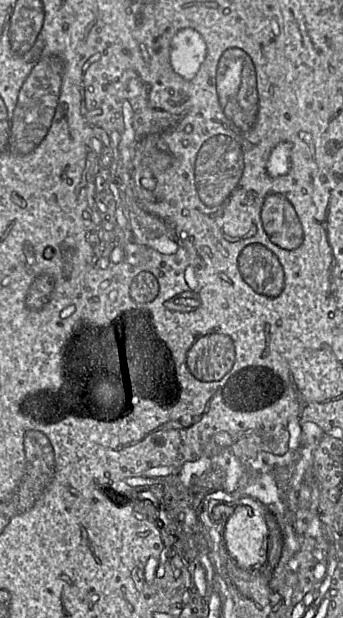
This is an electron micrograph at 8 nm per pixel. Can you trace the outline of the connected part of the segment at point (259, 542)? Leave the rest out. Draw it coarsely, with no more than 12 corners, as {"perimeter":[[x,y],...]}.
{"perimeter":[[239,506],[223,537],[236,564],[264,564],[265,514]]}

